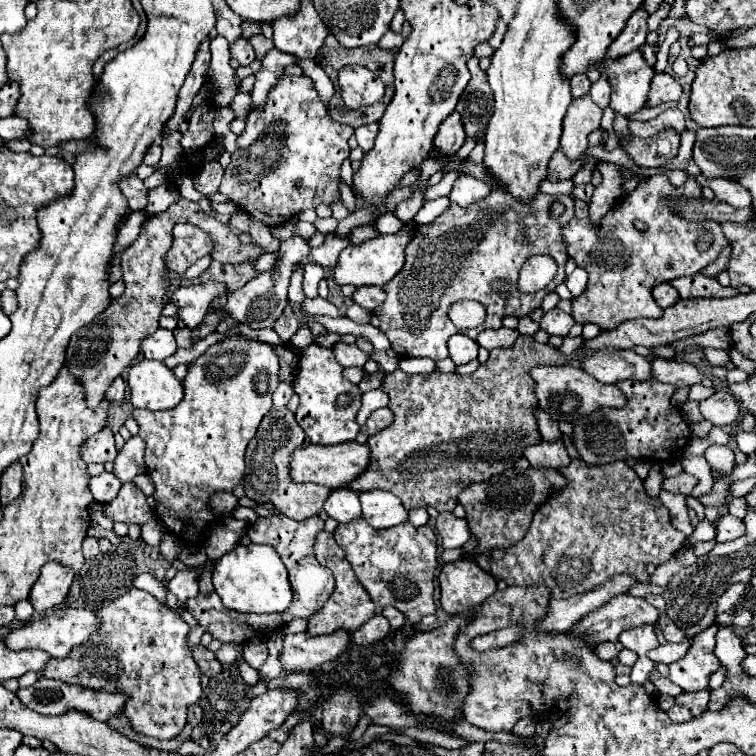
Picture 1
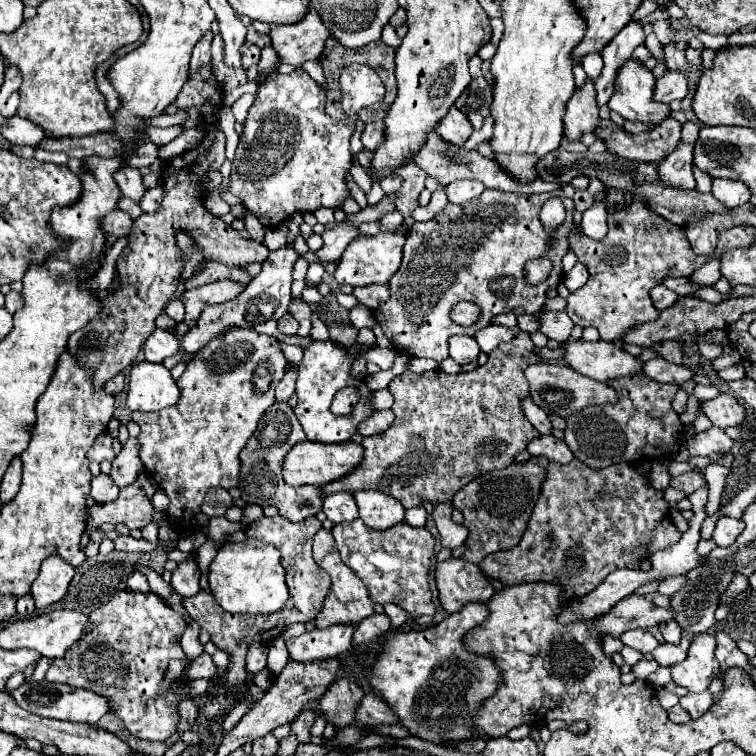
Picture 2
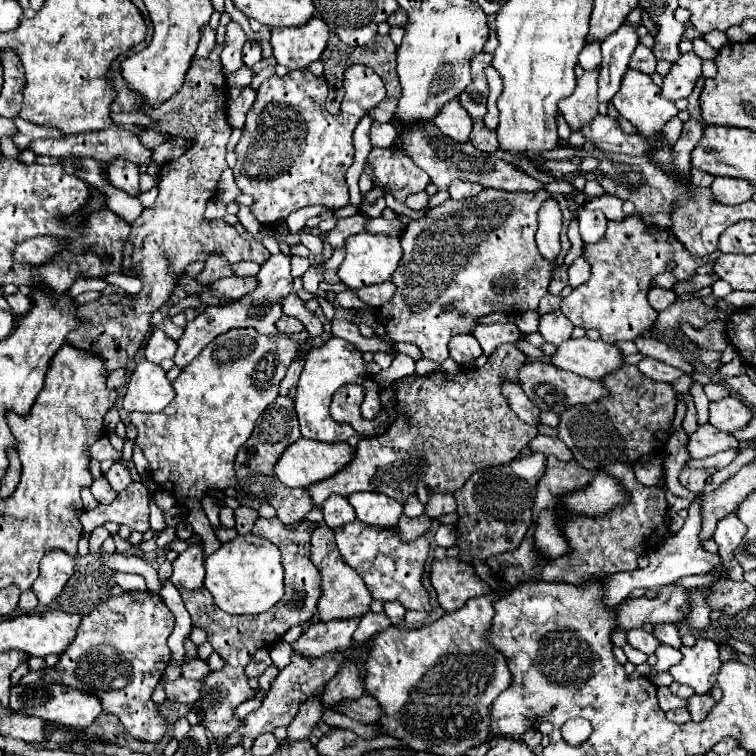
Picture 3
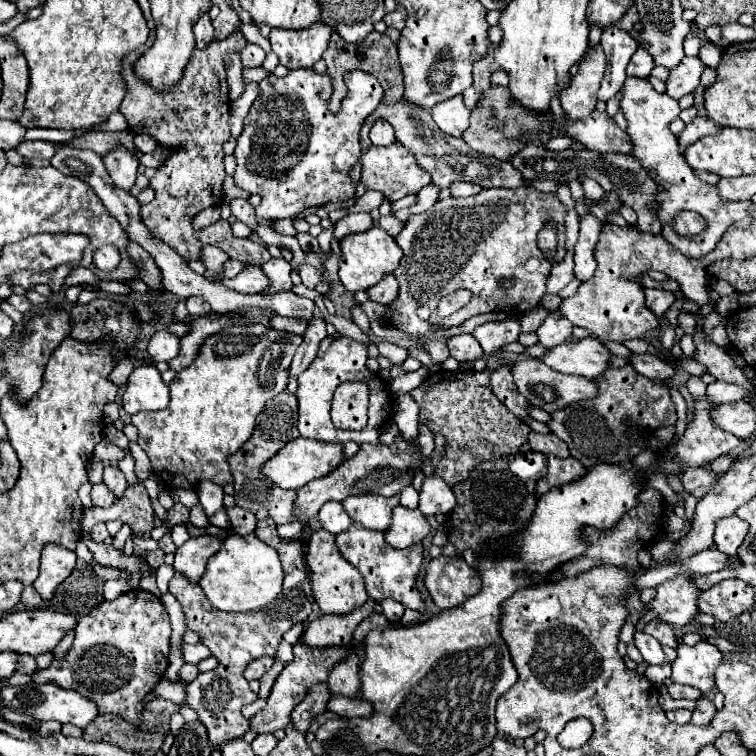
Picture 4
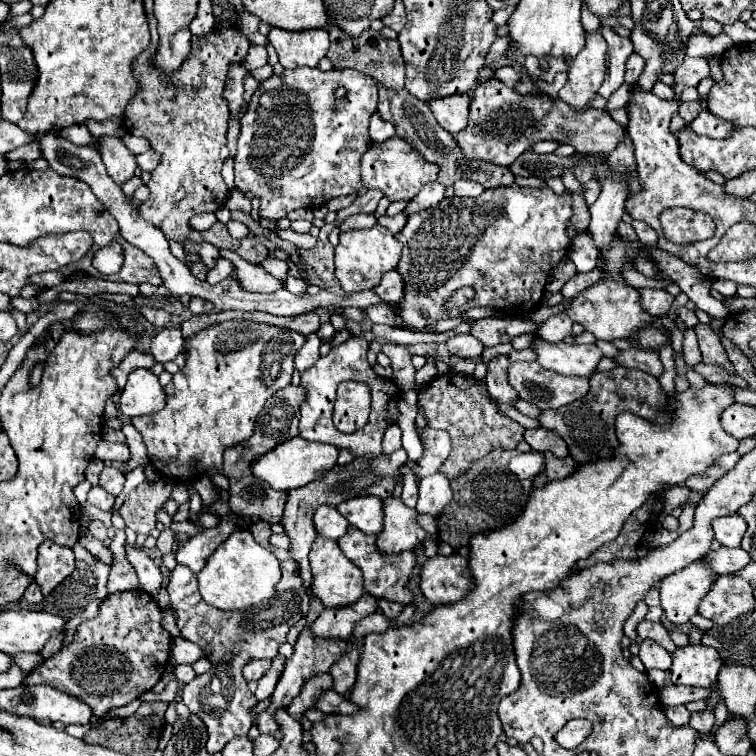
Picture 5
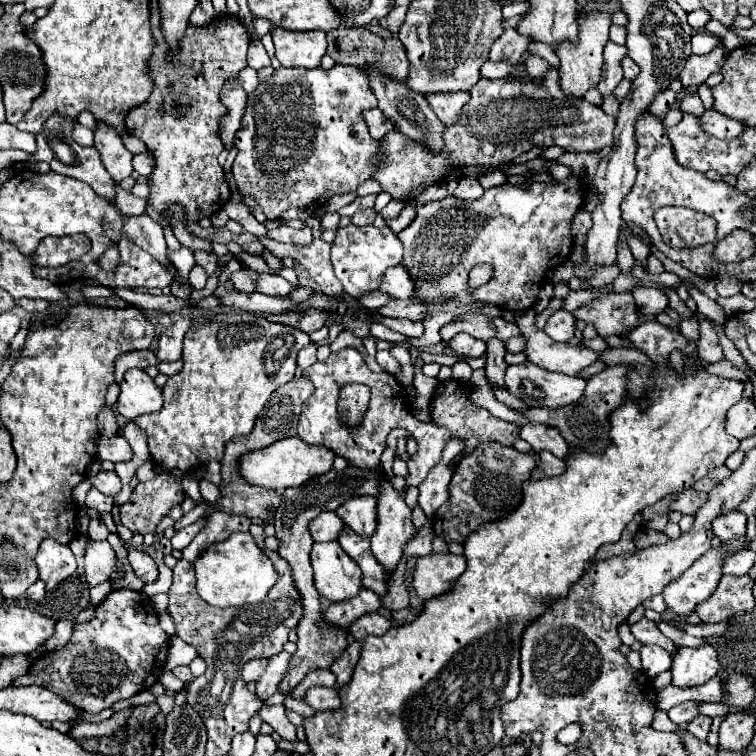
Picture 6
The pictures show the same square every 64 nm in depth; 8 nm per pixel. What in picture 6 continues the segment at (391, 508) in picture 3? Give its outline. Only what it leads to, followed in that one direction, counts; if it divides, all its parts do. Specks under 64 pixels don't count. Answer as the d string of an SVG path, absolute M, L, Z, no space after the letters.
M354 496L344 502L336 514L356 534L372 536L372 532L376 532L376 496Z

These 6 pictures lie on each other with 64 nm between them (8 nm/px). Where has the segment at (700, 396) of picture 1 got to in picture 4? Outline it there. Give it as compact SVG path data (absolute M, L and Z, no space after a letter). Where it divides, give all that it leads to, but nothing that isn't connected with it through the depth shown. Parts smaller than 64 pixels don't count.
M712 382L708 384L708 398L710 400L718 400L718 404L722 402L734 402L734 400L744 400L748 394L734 384L726 384L726 382Z

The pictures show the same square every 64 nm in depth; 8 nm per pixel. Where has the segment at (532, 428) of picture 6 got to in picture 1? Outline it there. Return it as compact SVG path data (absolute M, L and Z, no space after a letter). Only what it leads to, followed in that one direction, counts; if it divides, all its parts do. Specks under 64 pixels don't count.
M540 442L540 444L528 446L524 456L530 462L530 466L538 470L546 470L546 468L560 470L570 464L566 446L562 442Z

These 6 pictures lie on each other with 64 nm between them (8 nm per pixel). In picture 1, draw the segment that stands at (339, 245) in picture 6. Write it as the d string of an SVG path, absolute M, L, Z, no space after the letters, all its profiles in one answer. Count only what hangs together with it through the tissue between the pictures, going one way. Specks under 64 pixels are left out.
M402 226L402 230L396 234L388 234L388 236L378 234L376 238L366 240L360 246L344 248L344 252L340 252L338 264L334 268L336 284L340 284L340 286L344 286L344 284L354 284L354 286L384 286L384 284L388 284L404 266L404 260L406 260L404 250L410 244L412 234L414 234L412 228Z

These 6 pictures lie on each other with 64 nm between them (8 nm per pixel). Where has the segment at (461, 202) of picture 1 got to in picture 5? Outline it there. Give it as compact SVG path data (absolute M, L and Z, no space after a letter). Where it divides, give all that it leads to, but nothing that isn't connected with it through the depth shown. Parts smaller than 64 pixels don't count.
M458 180L458 182L454 184L454 194L456 194L456 196L476 198L476 196L480 196L482 192L484 192L484 188L482 188L478 182L474 182L474 180Z

